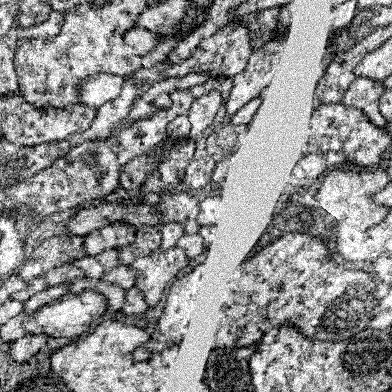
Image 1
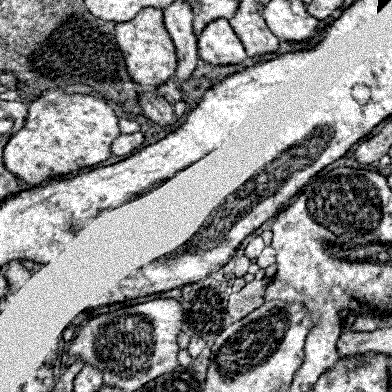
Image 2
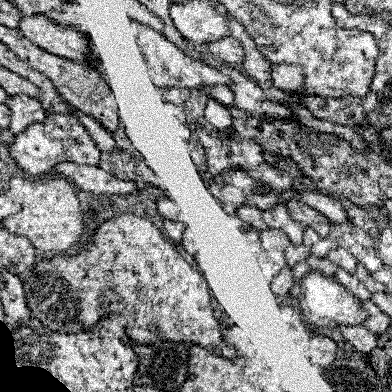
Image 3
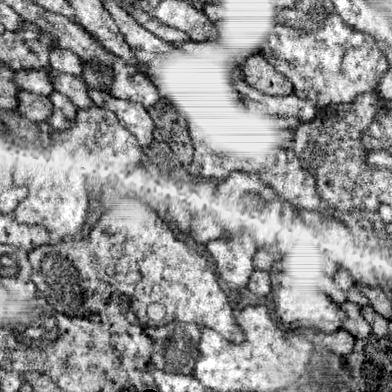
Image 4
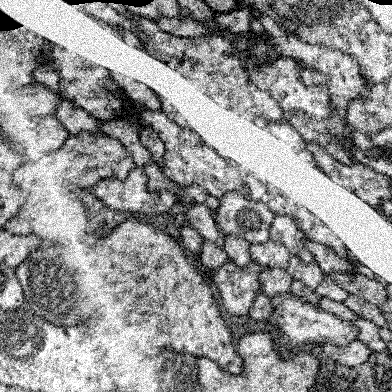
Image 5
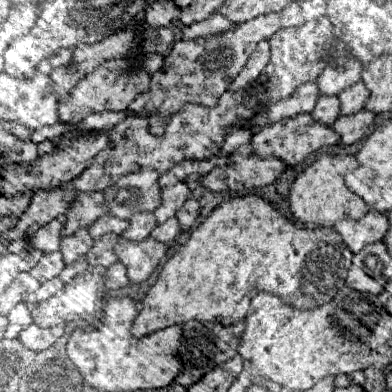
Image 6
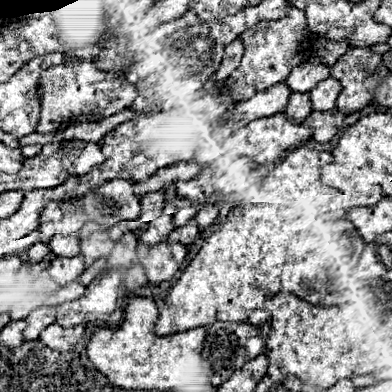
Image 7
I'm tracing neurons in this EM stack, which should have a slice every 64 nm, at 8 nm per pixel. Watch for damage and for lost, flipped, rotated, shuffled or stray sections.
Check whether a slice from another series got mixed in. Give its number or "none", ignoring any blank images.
2

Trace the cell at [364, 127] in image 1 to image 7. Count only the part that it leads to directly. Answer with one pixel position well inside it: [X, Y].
[264, 139]

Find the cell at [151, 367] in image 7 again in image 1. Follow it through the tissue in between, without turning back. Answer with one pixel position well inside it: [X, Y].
[97, 369]

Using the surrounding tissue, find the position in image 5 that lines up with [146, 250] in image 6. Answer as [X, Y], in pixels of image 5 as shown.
[235, 276]

